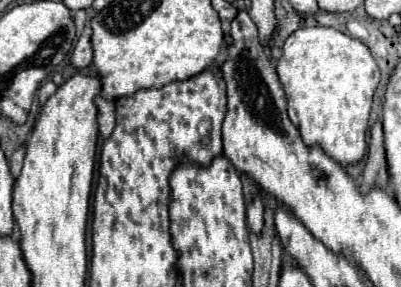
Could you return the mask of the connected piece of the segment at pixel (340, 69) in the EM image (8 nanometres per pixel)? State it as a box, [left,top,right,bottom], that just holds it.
[276,27,380,165]

